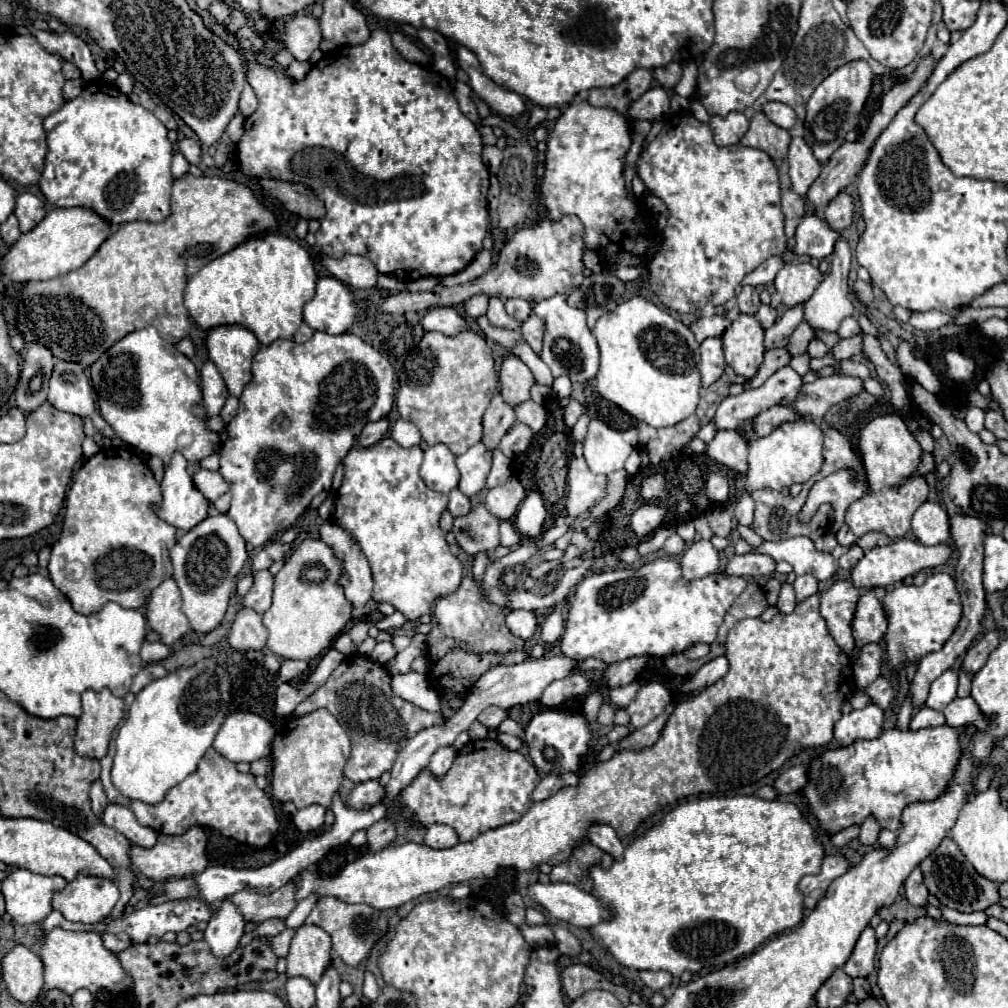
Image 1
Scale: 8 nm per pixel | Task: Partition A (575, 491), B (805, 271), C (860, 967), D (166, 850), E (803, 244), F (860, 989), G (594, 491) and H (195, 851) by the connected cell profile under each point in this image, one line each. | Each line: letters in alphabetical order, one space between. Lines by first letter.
A G
B
C
D H
E
F

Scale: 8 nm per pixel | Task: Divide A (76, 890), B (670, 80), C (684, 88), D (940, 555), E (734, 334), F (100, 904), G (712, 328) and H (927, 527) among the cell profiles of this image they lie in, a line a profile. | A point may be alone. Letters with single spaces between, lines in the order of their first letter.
A F
B
C
D
E
G
H

